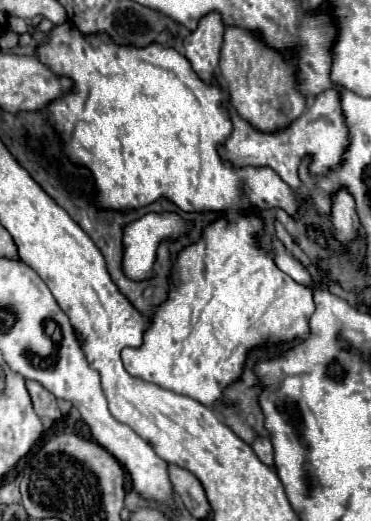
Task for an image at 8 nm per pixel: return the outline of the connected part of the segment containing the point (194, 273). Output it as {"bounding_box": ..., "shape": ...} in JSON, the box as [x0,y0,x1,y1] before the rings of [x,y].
{"bounding_box":[35,21,315,407],"shape":[[[65,21],[63,25],[55,25],[49,33],[45,33],[45,39],[35,49],[37,49],[39,61],[45,63],[57,77],[69,77],[73,81],[73,87],[63,97],[57,97],[55,101],[51,101],[45,107],[45,113],[47,113],[47,119],[51,121],[51,125],[55,125],[55,131],[59,133],[59,137],[63,137],[63,153],[67,153],[67,157],[71,157],[71,161],[75,161],[75,165],[83,165],[83,167],[91,169],[91,173],[95,177],[95,189],[99,189],[99,209],[107,209],[107,205],[111,205],[111,209],[133,211],[133,209],[147,207],[147,205],[155,203],[157,199],[165,197],[185,213],[205,213],[205,211],[219,213],[219,217],[215,217],[203,229],[203,235],[195,243],[183,247],[179,251],[179,255],[173,259],[171,275],[169,275],[171,293],[167,293],[167,301],[163,301],[163,305],[159,305],[159,313],[155,313],[155,321],[149,321],[145,335],[143,335],[143,343],[139,347],[127,347],[121,351],[123,367],[127,369],[129,375],[151,381],[151,383],[165,387],[169,391],[183,393],[183,395],[193,397],[199,403],[211,407],[211,401],[219,401],[219,393],[223,393],[223,389],[227,389],[227,381],[235,381],[235,377],[239,377],[239,373],[243,373],[243,365],[253,349],[275,347],[281,343],[303,339],[303,337],[307,337],[307,333],[311,333],[311,329],[307,329],[307,321],[311,319],[311,313],[315,311],[315,301],[313,301],[315,289],[309,285],[299,285],[297,281],[291,281],[291,277],[287,277],[275,265],[275,253],[265,251],[259,245],[259,239],[263,237],[263,229],[265,229],[265,223],[263,223],[263,217],[259,215],[259,211],[283,209],[283,211],[287,211],[287,215],[295,217],[299,213],[301,199],[271,167],[235,167],[235,165],[231,165],[231,161],[221,159],[217,147],[223,145],[223,141],[227,141],[227,137],[231,137],[231,129],[233,129],[231,113],[227,109],[227,91],[223,89],[223,85],[219,81],[203,83],[203,79],[193,71],[189,59],[185,55],[181,55],[179,51],[175,51],[171,47],[163,47],[157,41],[153,41],[151,45],[147,45],[143,49],[135,49],[133,45],[127,45],[127,47],[115,45],[115,41],[111,41],[111,37],[107,37],[107,33],[85,35],[79,29],[75,29],[75,25],[71,21]]]}

